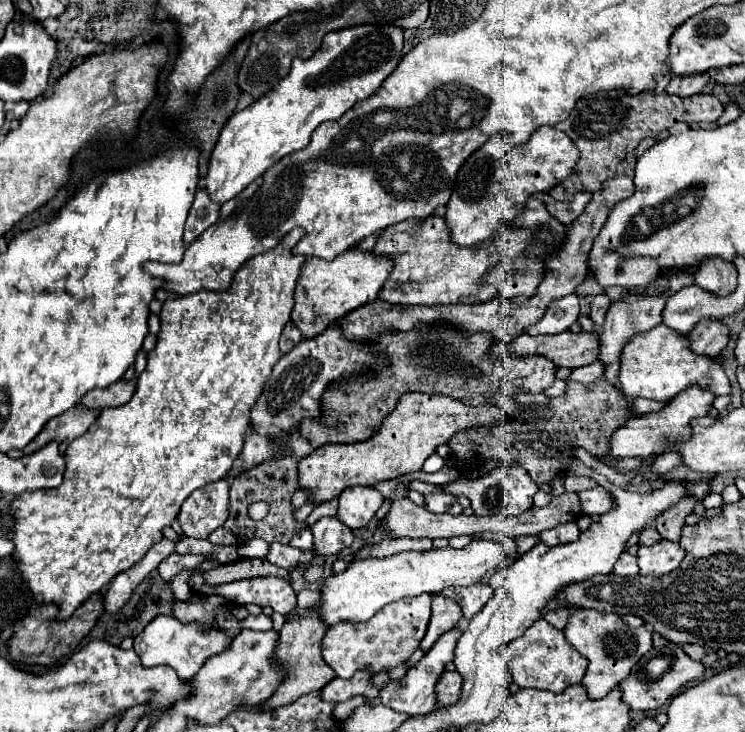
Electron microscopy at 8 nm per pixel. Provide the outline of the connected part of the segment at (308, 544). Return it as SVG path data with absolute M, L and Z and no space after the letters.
M309 528L301 530L299 534L295 534L295 538L291 540L291 546L293 548L299 548L299 550L311 550L311 552L315 552L315 544L313 544L313 538L311 538Z

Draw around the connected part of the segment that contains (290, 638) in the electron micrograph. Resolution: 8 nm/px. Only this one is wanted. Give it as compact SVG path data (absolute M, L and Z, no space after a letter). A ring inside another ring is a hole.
M311 606L303 614L289 614L281 632L279 632L279 648L277 648L277 658L289 668L287 678L279 686L279 690L263 704L265 708L275 708L275 706L285 706L289 702L295 702L301 694L307 694L311 690L321 690L329 680L335 678L335 672L327 662L321 658L321 642L327 634L327 624L321 618L319 608Z

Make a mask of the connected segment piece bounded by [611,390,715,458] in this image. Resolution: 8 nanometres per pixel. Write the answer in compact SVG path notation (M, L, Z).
M685 390L679 398L673 398L661 412L653 412L653 414L645 414L645 416L639 416L635 420L629 420L611 438L613 456L647 458L647 456L653 456L653 454L661 454L669 444L675 442L675 438L679 438L679 436L689 438L691 436L689 420L697 418L697 416L705 416L707 410L711 408L713 400L715 400L715 396L709 394L709 392Z

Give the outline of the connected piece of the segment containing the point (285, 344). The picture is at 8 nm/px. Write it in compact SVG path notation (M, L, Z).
M289 320L287 324L285 324L285 328L283 328L283 334L281 334L281 350L283 352L289 352L297 342L301 342L301 332L299 332L299 328L295 326L295 322L293 320Z

